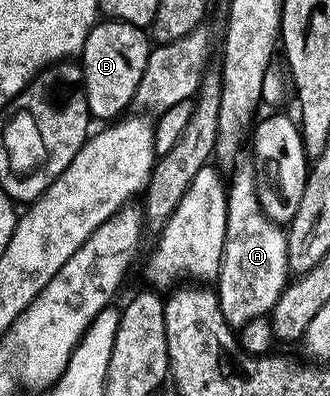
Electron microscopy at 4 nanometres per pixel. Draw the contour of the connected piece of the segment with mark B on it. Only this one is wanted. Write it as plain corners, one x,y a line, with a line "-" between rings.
113,18
95,23
80,53
82,87
86,90
88,110
95,121
117,121
127,111
125,108
133,105
140,78
144,78
148,66
151,47
147,33
139,25

